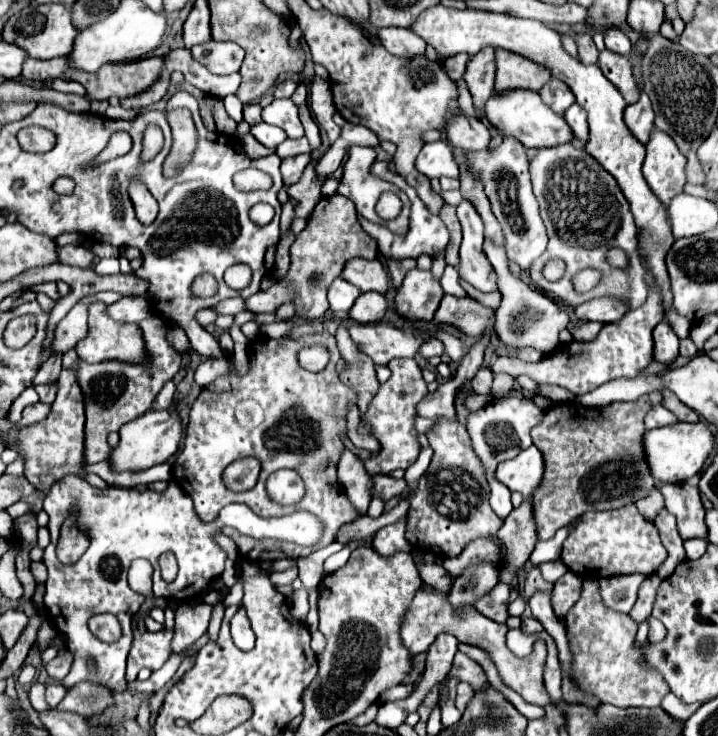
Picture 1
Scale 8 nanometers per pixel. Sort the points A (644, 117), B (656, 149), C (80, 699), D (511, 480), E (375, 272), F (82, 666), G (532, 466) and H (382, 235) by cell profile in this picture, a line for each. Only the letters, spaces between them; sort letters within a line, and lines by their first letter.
A
B
C
D G
E
F
H

